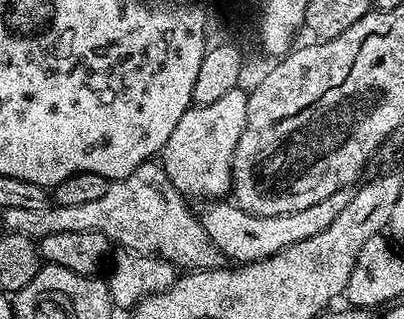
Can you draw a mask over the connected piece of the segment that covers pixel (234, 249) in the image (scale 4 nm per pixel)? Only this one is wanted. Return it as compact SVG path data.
M347 190L336 191L323 201L317 201L309 205L307 209L298 209L294 213L286 213L278 217L262 217L251 215L232 201L212 201L207 204L204 215L199 216L201 225L206 229L210 241L218 245L218 249L224 255L225 260L235 261L237 264L256 263L259 259L269 259L274 253L294 245L298 241L306 241L306 237L314 237L314 233L322 233L326 225L342 213L346 206L349 192Z

